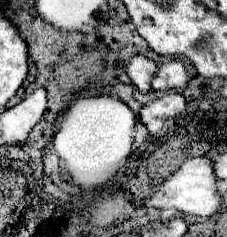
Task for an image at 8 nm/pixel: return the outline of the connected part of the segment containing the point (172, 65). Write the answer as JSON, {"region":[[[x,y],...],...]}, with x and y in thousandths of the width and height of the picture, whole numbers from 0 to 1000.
{"region":[[[749,249],[696,274],[696,308],[670,333],[670,376],[793,376],[828,359],[828,316],[793,249]]]}

